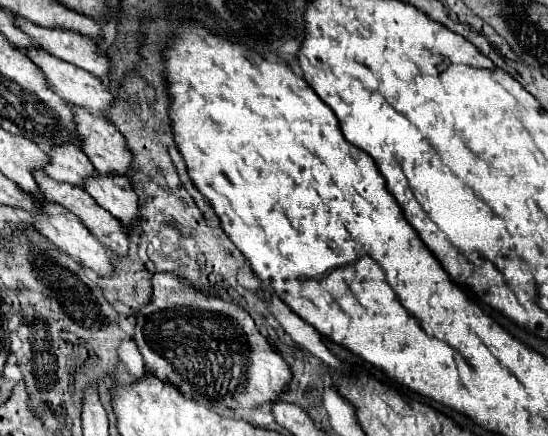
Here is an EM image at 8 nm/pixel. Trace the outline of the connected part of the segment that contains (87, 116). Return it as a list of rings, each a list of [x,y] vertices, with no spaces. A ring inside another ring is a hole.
[[[79,106],[73,108],[77,134],[83,134],[81,150],[89,156],[99,174],[127,174],[133,168],[133,152],[119,130]]]

